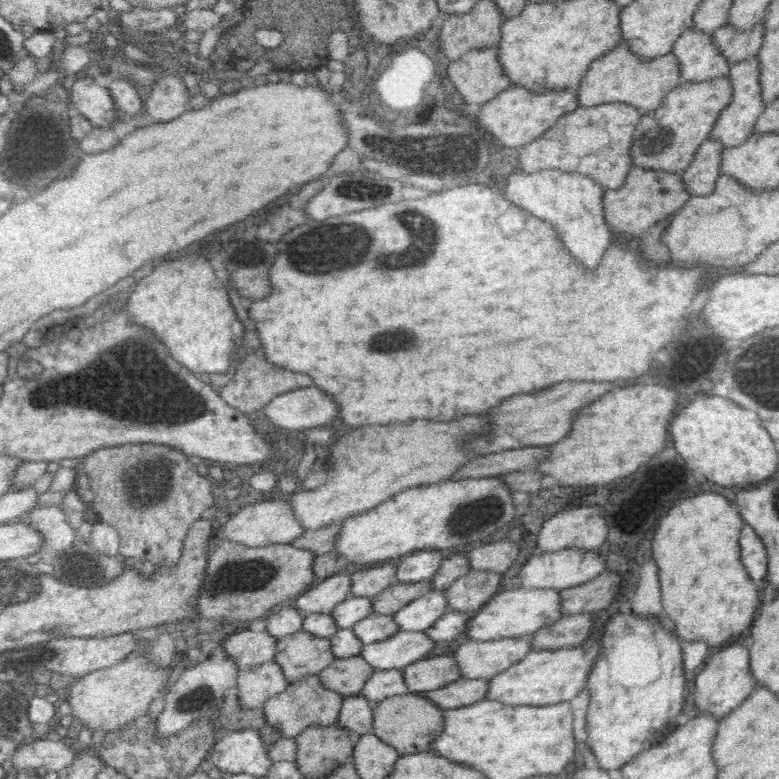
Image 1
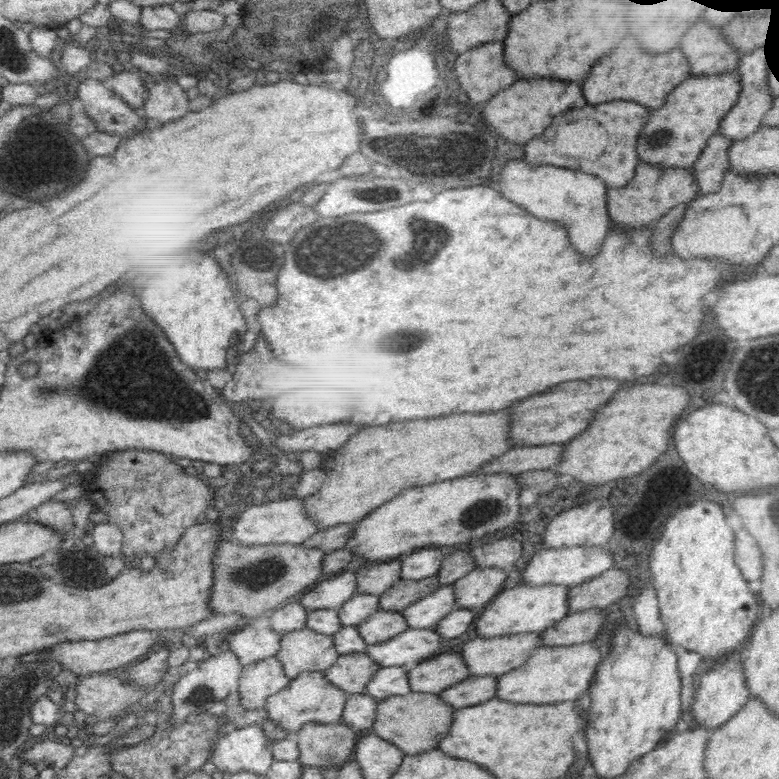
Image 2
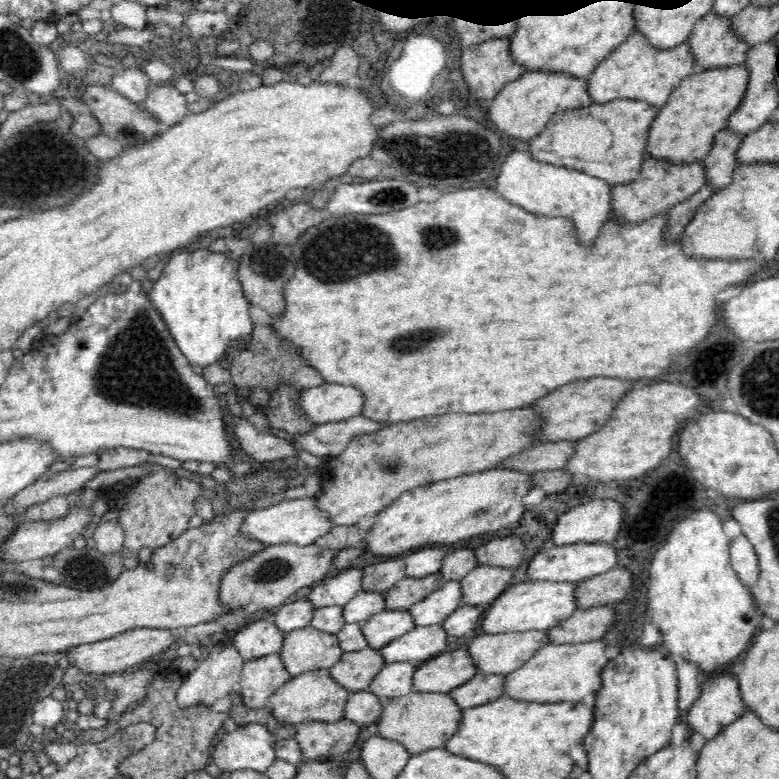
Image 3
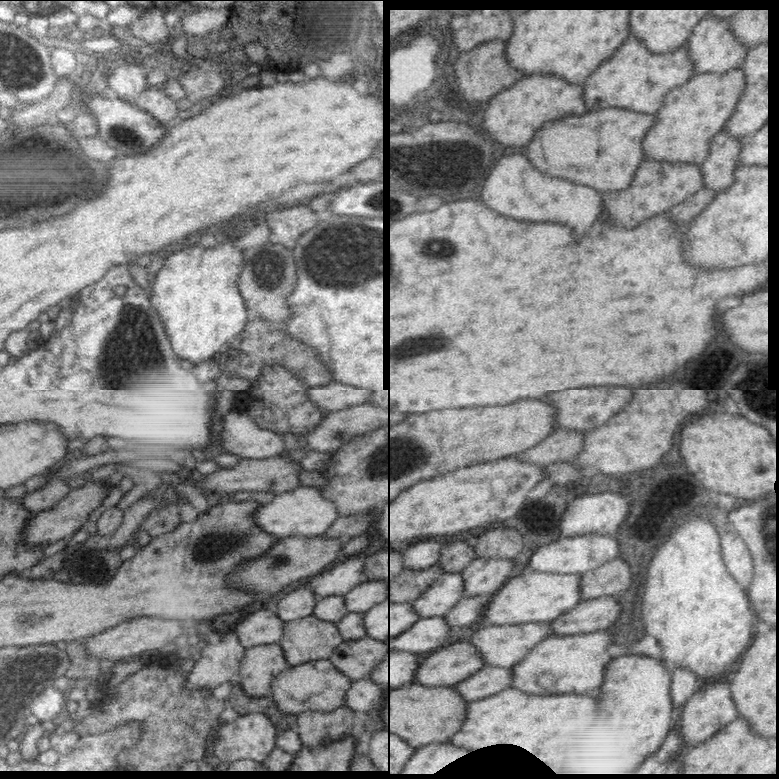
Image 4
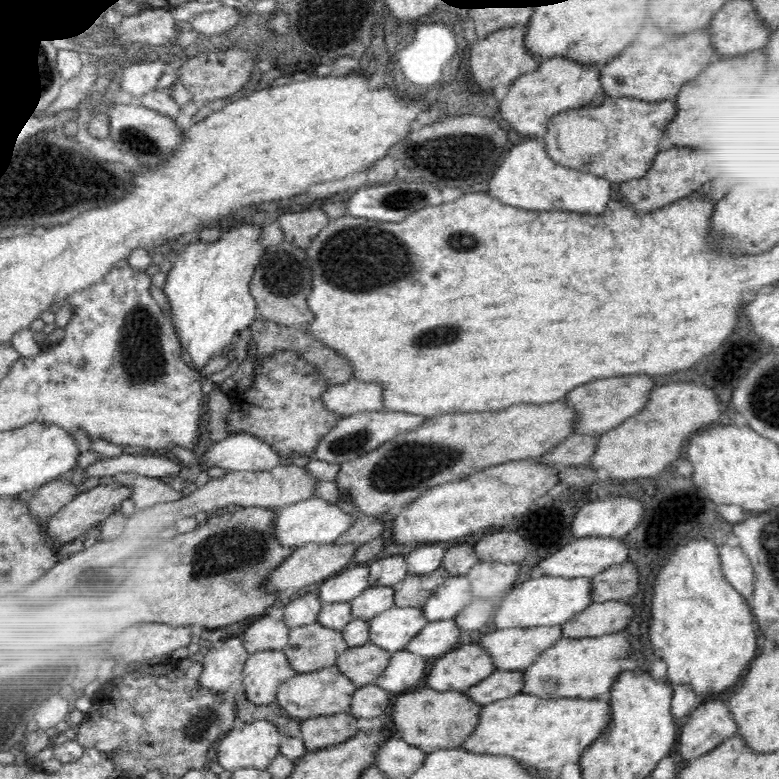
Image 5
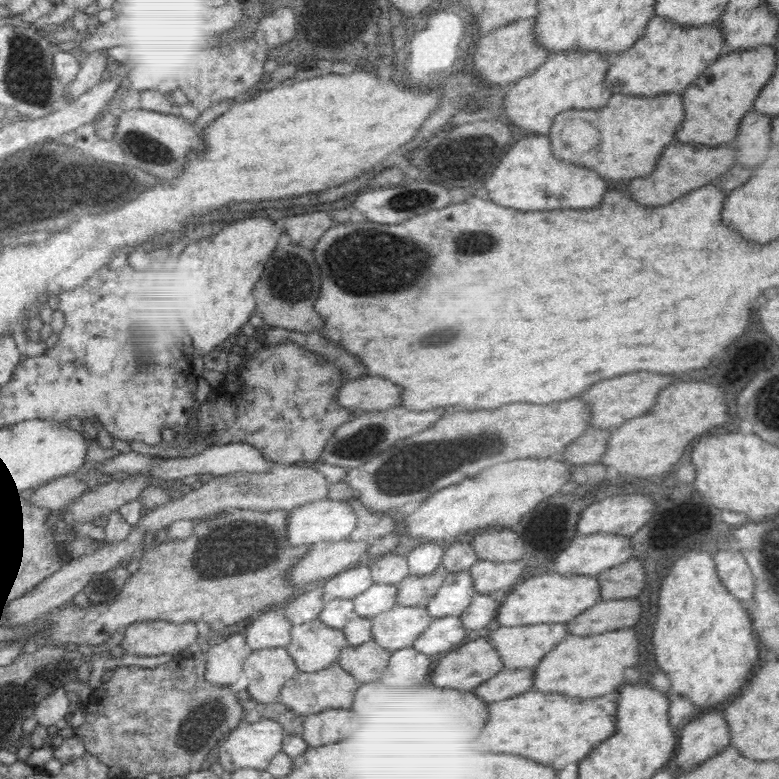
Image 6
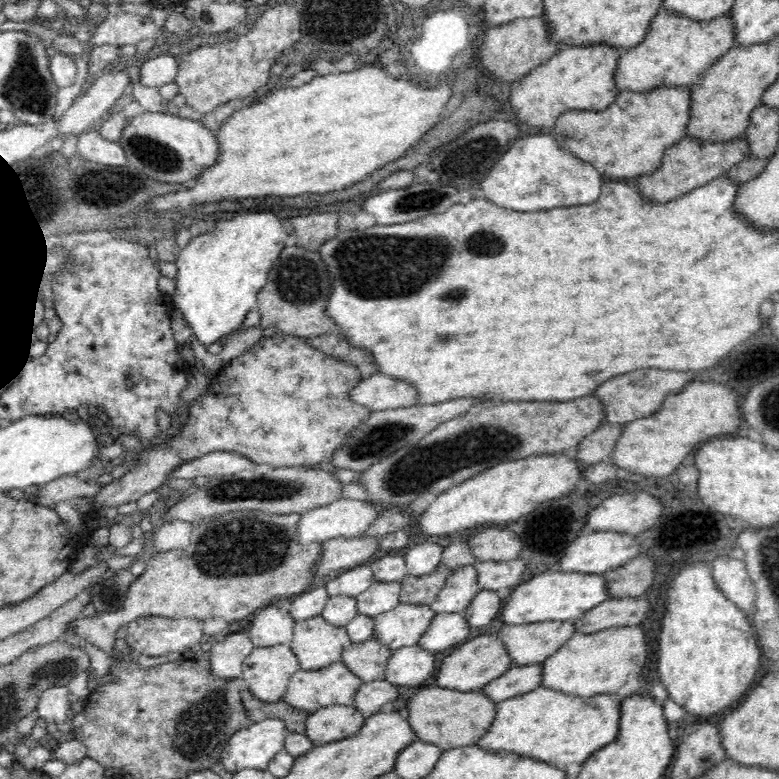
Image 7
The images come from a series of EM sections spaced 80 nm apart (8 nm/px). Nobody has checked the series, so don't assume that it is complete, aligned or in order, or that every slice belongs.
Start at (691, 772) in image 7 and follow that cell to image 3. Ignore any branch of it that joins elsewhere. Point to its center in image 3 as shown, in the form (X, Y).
(720, 703)

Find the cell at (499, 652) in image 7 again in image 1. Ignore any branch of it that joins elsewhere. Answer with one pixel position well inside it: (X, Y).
(424, 676)

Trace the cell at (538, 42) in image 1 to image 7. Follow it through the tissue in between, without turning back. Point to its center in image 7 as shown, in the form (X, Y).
(613, 7)

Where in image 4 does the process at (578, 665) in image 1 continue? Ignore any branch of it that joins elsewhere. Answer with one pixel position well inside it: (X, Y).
(560, 664)

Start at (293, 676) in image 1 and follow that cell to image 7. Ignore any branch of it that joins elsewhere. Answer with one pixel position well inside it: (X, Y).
(318, 644)

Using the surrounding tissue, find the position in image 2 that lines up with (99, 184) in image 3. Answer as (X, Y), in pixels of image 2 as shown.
(99, 184)

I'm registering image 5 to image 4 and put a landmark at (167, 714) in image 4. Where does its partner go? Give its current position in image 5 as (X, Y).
(169, 723)

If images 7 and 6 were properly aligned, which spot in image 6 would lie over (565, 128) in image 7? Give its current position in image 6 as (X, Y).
(565, 128)

